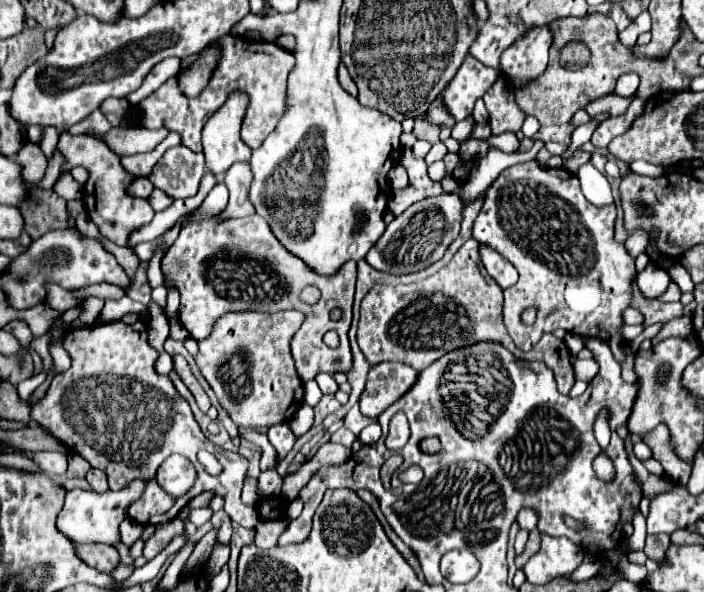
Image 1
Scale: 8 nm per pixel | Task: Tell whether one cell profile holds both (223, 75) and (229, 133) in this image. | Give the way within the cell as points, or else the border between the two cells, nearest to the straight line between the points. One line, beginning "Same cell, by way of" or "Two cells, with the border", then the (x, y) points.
Two cells, with the border (202, 132), (206, 121), (224, 105), (227, 96), (232, 91), (245, 91), (249, 95), (249, 107), (241, 126), (241, 136), (244, 143), (251, 150)

